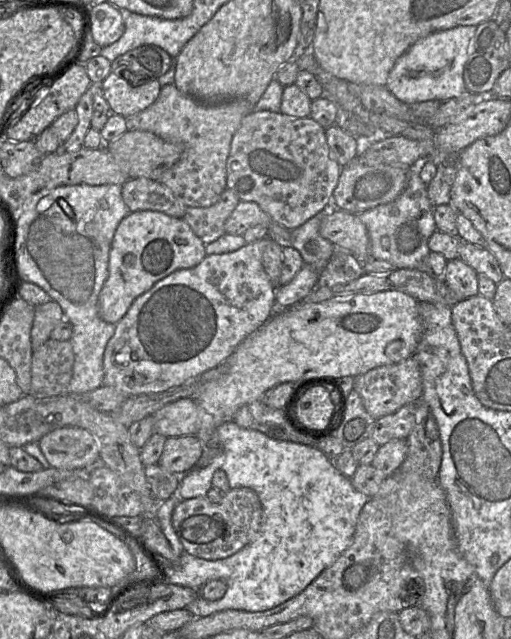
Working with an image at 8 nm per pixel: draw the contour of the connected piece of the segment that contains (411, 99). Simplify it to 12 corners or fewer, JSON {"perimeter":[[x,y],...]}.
{"perimeter":[[477,27],[429,34],[396,61],[386,87],[400,101],[465,92]]}

